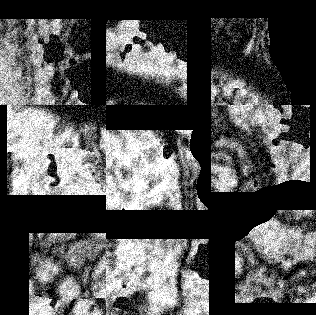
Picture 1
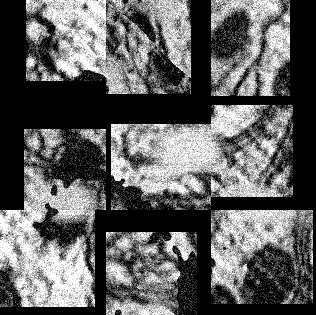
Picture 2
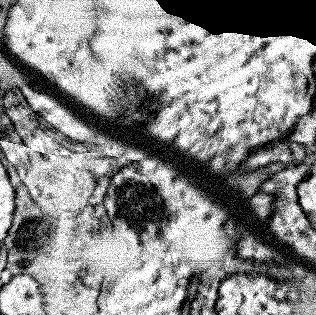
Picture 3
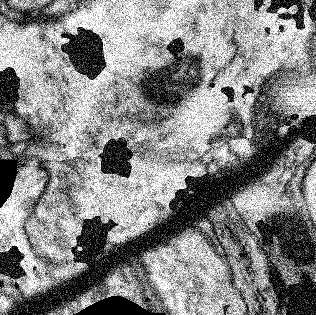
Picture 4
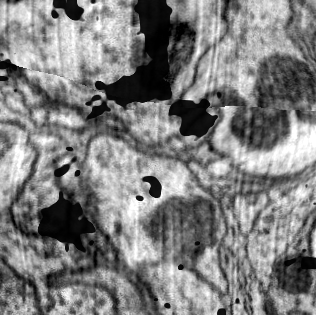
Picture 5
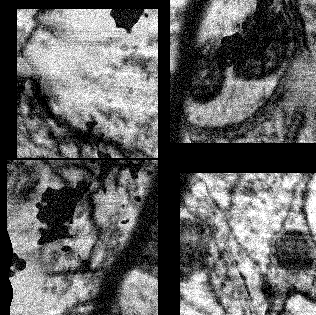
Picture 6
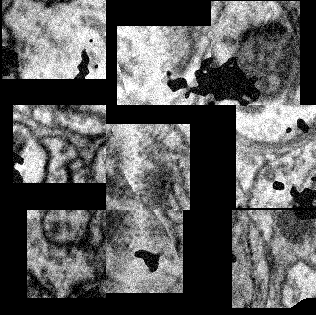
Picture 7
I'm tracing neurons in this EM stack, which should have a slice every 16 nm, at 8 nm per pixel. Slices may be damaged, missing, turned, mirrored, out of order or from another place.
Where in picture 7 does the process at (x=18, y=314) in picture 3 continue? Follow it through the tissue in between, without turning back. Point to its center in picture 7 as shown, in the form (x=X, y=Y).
(x=303, y=283)

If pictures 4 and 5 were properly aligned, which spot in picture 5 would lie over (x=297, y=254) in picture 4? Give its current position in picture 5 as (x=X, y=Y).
(x=292, y=285)

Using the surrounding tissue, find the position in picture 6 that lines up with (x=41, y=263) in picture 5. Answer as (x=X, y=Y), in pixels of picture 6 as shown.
(x=56, y=301)

